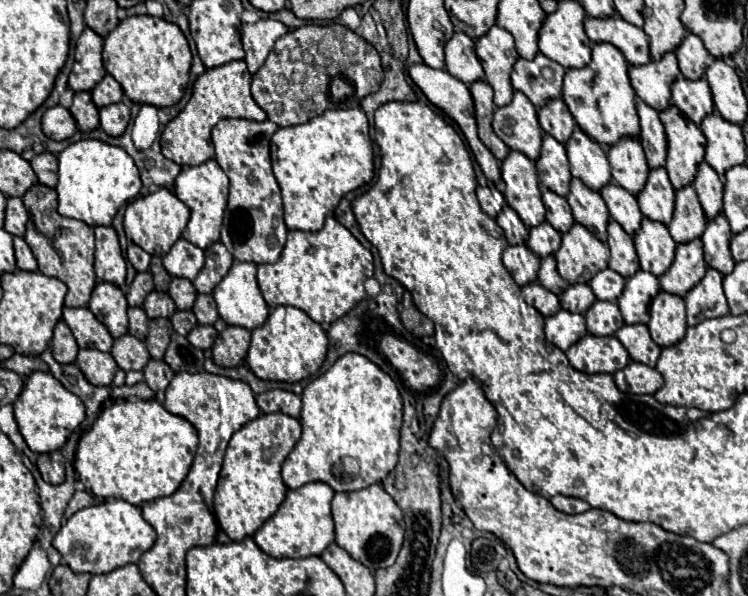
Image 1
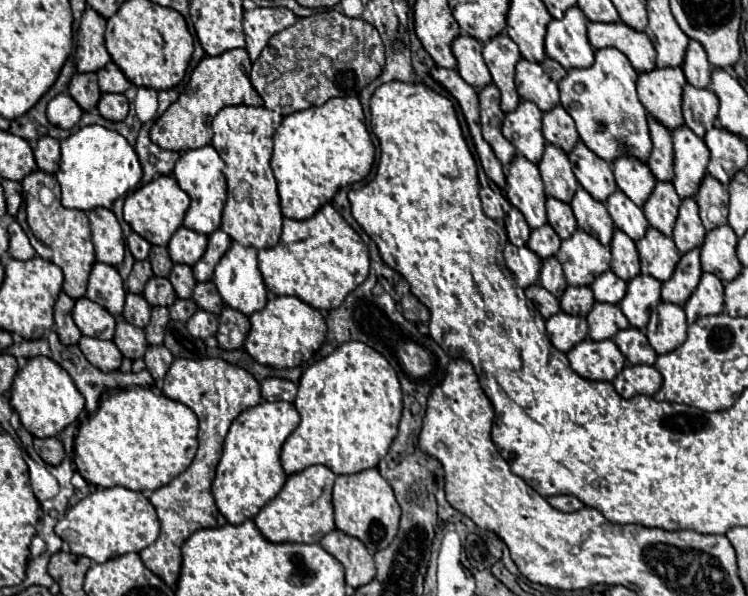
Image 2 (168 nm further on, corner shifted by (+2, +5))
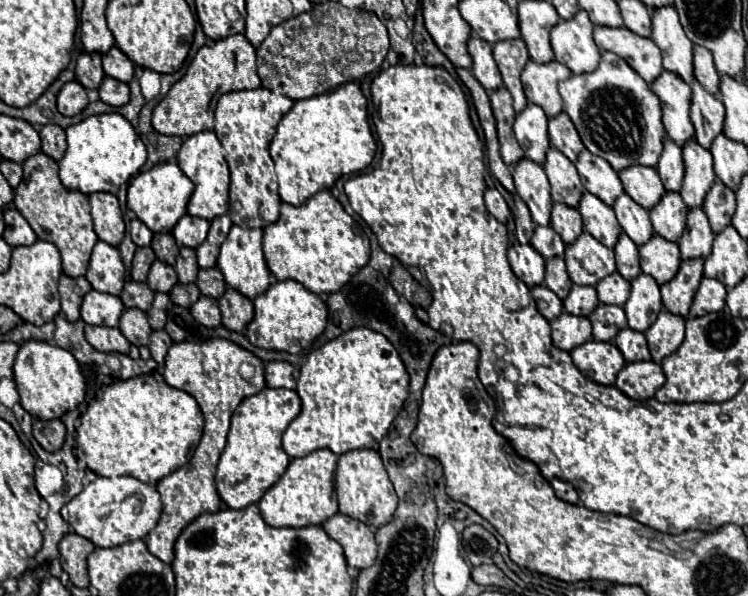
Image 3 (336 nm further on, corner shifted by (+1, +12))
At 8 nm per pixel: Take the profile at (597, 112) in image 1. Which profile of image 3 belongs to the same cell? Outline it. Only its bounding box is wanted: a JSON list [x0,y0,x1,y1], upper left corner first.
[559,50,665,172]

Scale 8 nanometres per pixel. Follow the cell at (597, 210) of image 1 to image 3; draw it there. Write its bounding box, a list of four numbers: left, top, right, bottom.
[577,192,621,248]

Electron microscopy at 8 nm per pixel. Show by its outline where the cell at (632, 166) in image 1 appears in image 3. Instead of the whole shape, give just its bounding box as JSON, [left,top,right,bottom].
[619,164,665,210]

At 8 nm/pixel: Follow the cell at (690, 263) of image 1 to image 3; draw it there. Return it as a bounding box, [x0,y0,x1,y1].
[661,258,703,318]

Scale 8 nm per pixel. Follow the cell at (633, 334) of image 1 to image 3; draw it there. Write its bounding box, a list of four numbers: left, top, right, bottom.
[615,328,651,362]

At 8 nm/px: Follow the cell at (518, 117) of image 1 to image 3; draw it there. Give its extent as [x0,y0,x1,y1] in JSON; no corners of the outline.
[513,102,549,164]

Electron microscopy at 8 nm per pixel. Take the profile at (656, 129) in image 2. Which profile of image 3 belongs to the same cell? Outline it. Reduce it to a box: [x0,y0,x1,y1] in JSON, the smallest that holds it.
[657,138,683,192]

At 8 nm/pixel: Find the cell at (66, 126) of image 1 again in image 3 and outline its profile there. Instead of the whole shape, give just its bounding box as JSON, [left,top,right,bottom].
[57,80,89,116]

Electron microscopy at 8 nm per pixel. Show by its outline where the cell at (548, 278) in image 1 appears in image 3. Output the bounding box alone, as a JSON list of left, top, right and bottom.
[545,256,571,300]

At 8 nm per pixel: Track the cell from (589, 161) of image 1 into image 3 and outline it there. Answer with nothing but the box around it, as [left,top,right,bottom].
[575,150,623,206]

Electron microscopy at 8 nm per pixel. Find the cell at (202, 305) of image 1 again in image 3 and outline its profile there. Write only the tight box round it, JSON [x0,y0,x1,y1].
[195,268,227,300]

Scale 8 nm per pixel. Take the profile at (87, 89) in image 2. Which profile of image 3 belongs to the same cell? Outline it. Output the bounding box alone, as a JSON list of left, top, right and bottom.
[75,52,105,90]

